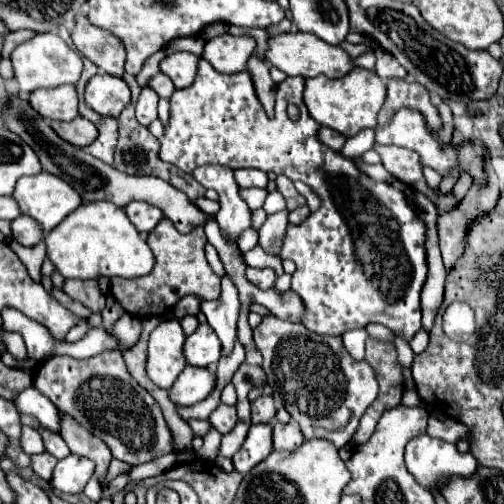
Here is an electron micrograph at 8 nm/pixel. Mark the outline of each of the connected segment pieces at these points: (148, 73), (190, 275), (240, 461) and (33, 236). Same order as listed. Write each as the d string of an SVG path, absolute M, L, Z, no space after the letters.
M160 50L160 52L156 52L154 56L150 56L150 58L146 60L146 64L144 64L142 72L136 76L136 80L138 80L138 84L140 84L140 86L146 86L146 82L148 82L154 74L158 74L158 72L160 72L160 64L158 64L158 62L162 62L164 58L166 58L166 54Z
M162 218L162 222L158 222L156 228L148 234L148 244L156 258L156 266L152 268L150 274L136 280L124 280L124 278L110 280L112 296L120 302L120 306L128 314L138 318L166 314L186 294L198 294L204 300L220 298L220 276L216 276L206 262L204 256L206 236L202 226L196 226L188 234L180 234L170 220Z
M252 424L242 448L234 454L234 468L240 474L250 472L272 452L272 424Z
M22 214L12 220L12 238L24 246L34 246L42 240L42 228L36 220Z

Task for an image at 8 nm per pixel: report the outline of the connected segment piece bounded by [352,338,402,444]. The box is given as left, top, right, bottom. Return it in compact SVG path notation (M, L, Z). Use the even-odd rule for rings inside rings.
M368 338L366 340L366 362L372 366L376 374L380 392L378 392L378 398L368 406L368 410L360 418L358 430L352 440L354 444L366 442L372 436L384 410L396 408L402 396L402 372L400 372L400 364L396 360L396 348L392 342Z

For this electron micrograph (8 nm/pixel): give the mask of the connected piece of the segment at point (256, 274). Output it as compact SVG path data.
M246 268L246 276L252 284L260 286L262 290L272 288L276 280L276 272L272 268Z

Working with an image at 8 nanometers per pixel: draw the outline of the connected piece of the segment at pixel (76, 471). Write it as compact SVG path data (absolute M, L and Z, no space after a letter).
M76 454L60 460L52 474L52 488L60 490L62 494L80 494L94 474L94 462Z

